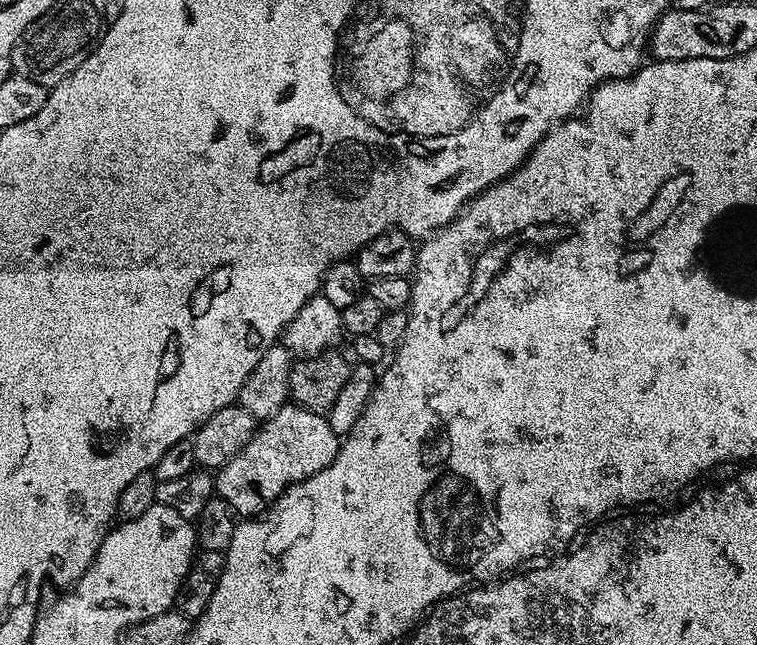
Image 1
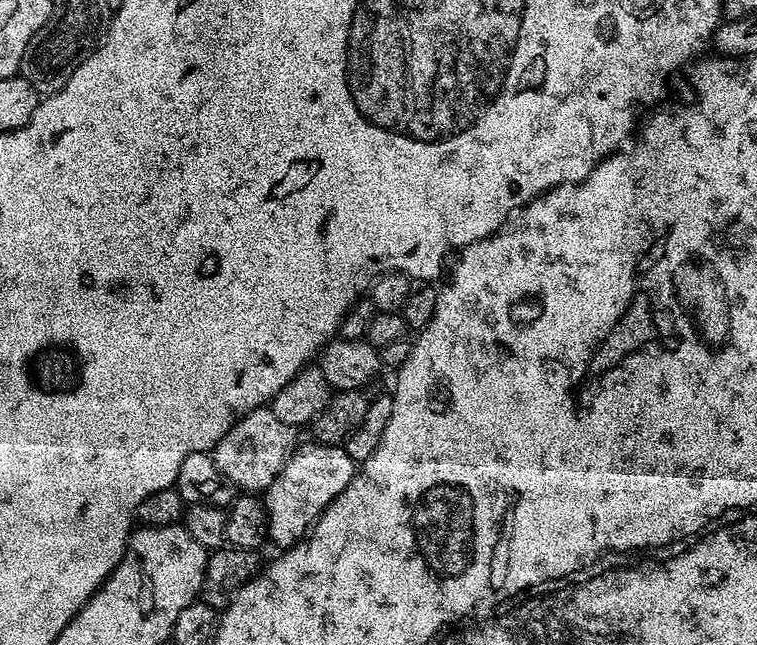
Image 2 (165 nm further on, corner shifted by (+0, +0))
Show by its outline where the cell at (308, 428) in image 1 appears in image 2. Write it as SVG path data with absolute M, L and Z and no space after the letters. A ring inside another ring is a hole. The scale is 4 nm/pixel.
M301 443L293 451L262 496L264 510L268 514L267 539L273 540L280 550L293 548L301 540L330 502L346 490L358 471L357 461L352 460L341 445L307 443Z

